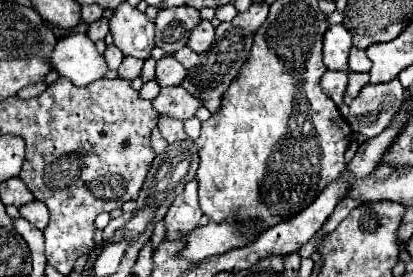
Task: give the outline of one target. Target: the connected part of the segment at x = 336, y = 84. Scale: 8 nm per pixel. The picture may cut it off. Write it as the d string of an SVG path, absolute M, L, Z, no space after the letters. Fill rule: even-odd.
M328 70L322 76L322 80L320 80L320 86L324 88L324 94L330 96L336 102L336 106L342 104L342 96L346 92L346 84L348 84L346 72L332 72L332 70Z

